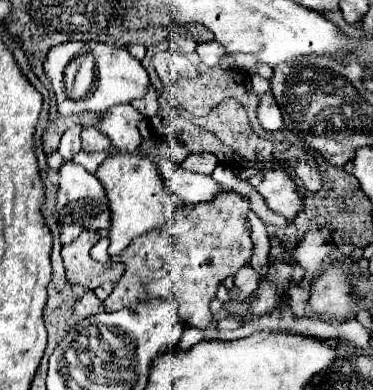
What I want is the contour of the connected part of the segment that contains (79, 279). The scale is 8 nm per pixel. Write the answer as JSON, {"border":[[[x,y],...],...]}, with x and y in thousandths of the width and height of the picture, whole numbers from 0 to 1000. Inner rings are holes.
{"border":[[[223,592],[196,623],[169,628],[164,659],[174,669],[180,721],[196,731],[223,731],[233,741],[260,741],[282,721],[314,721],[330,705],[330,674],[260,674],[244,664],[239,638],[265,618],[265,597]]]}

